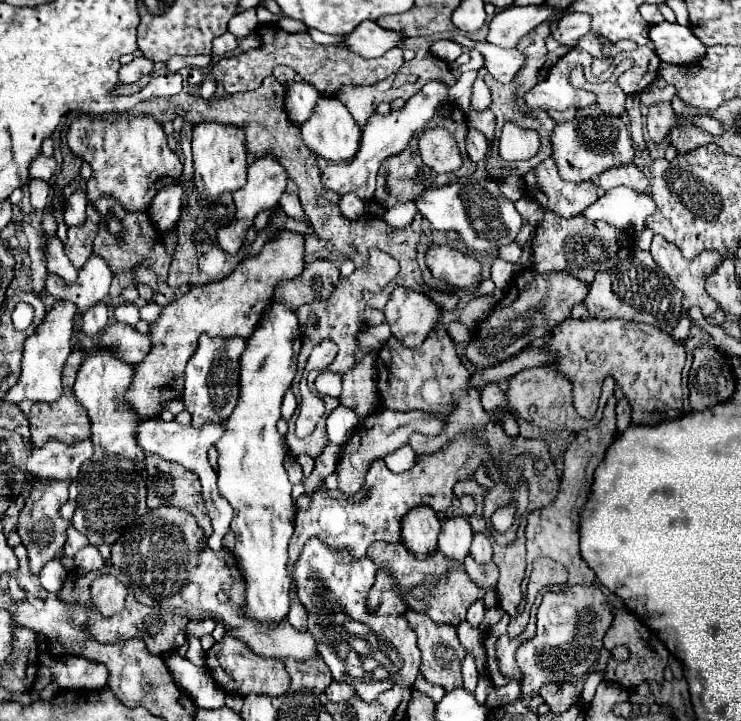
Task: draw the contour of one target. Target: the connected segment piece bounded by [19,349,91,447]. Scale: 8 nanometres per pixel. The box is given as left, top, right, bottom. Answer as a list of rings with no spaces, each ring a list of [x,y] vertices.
[[[75,349],[69,355],[69,359],[63,367],[63,395],[57,401],[53,401],[53,403],[31,403],[31,401],[19,403],[19,409],[25,413],[25,417],[31,425],[31,443],[33,443],[33,447],[43,447],[45,441],[49,441],[49,439],[57,439],[61,443],[73,445],[73,443],[79,443],[79,441],[91,437],[91,421],[87,417],[87,411],[73,397],[75,373],[77,373],[79,365],[83,363],[83,359],[85,359],[85,351],[81,351],[81,349]]]

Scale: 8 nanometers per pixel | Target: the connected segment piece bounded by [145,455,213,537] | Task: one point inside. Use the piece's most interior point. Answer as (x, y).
(168, 483)

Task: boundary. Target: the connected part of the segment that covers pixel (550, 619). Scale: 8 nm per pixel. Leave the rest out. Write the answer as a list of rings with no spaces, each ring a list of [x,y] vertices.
[[[597,585],[567,587],[561,593],[545,593],[537,609],[537,633],[517,651],[517,663],[523,671],[523,697],[531,699],[537,689],[549,681],[565,683],[567,679],[585,677],[603,647],[603,637],[609,629],[609,603]]]

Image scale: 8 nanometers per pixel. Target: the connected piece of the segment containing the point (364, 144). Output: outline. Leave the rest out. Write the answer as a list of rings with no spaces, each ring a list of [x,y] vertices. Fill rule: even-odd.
[[[427,83],[417,95],[413,95],[403,109],[399,111],[391,111],[391,115],[379,115],[375,113],[373,117],[369,117],[367,125],[363,127],[363,139],[361,139],[361,149],[355,155],[355,159],[349,162],[341,162],[335,165],[329,165],[321,171],[321,183],[325,191],[333,191],[337,195],[345,195],[345,193],[355,193],[359,199],[363,199],[365,203],[369,203],[373,199],[375,193],[375,177],[379,171],[379,165],[383,159],[387,159],[389,155],[397,155],[399,151],[403,151],[411,139],[411,135],[415,131],[421,131],[429,119],[433,117],[435,109],[439,107],[439,103],[449,99],[447,93],[447,85],[443,83]]]

